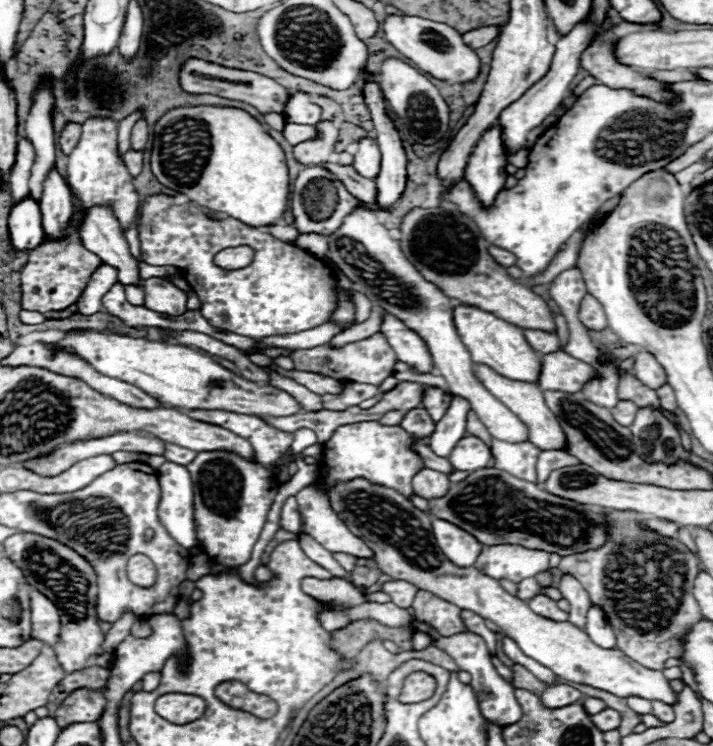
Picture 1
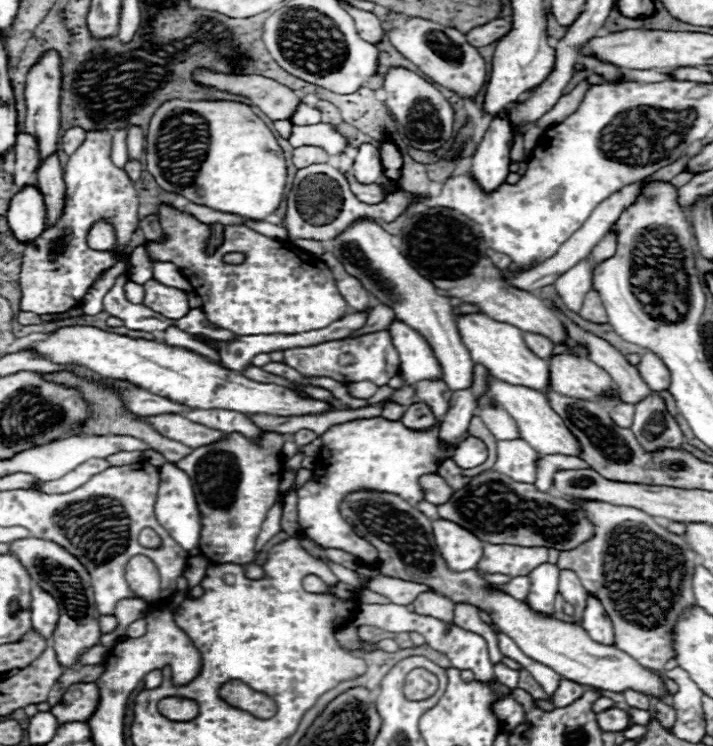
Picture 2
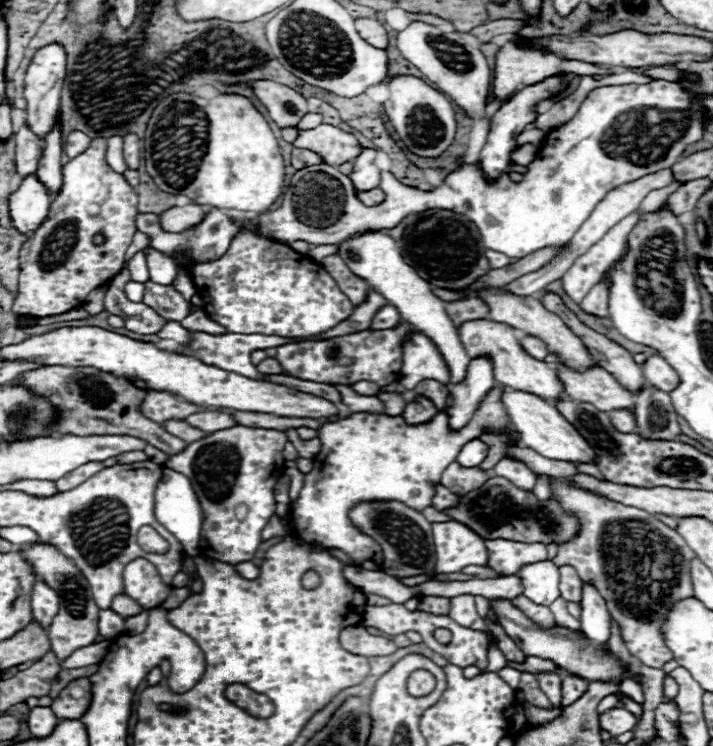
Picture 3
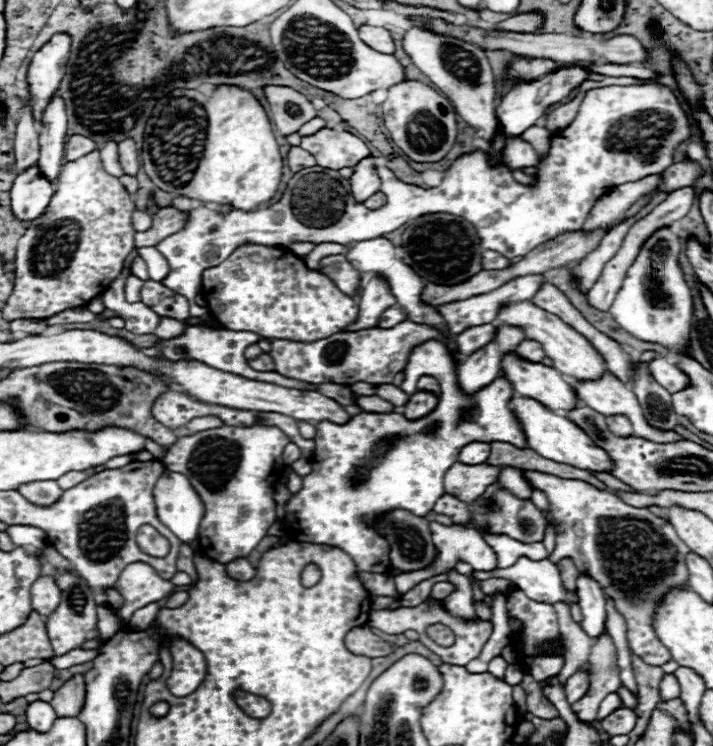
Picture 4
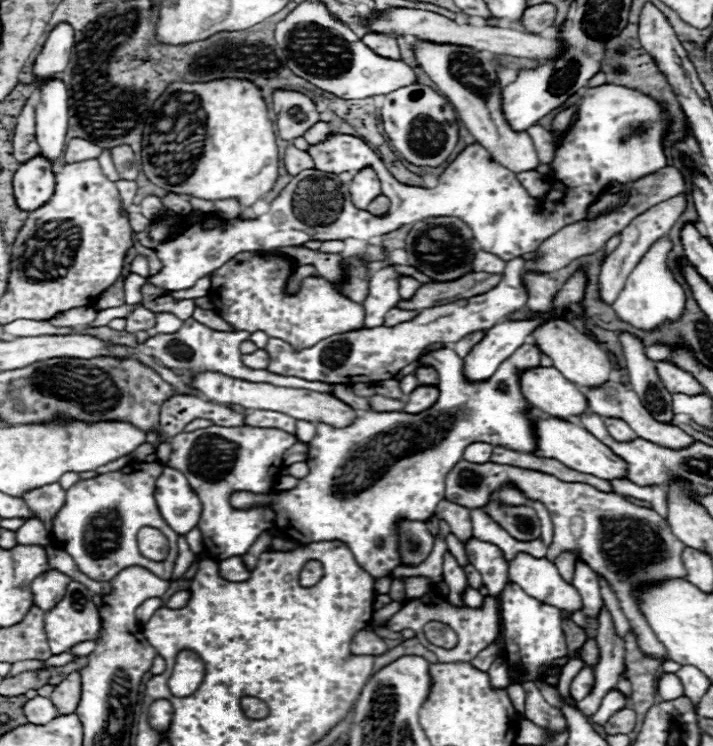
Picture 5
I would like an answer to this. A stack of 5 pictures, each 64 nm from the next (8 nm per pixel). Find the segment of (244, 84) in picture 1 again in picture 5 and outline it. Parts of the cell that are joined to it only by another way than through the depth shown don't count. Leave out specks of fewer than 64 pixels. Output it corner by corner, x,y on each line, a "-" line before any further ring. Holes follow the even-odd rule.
276,90
272,106
276,112
276,126
280,128
278,136
286,142
304,136
316,122
320,122
320,112
316,110
316,104
300,92

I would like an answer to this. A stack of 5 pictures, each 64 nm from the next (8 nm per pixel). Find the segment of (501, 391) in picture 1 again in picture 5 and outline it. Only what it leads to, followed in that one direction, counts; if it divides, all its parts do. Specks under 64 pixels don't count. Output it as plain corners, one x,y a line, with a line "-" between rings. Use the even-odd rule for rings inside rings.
538,416
536,418
536,432
538,432
540,456
544,456
544,458
554,458
572,470
578,470
582,474
592,474
602,480
626,478
626,474
628,474
628,466
624,464
624,460
620,456
616,456
606,444
600,444
600,440
596,440
590,432
586,432
578,424

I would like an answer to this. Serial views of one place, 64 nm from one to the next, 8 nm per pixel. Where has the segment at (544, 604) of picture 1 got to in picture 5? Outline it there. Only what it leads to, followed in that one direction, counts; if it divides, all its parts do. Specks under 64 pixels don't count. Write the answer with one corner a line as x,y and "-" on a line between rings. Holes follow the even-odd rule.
524,552
516,554
508,568
508,580
544,604
552,604
568,612
582,610
582,598
576,588
568,584
558,574
558,568
546,558
526,556

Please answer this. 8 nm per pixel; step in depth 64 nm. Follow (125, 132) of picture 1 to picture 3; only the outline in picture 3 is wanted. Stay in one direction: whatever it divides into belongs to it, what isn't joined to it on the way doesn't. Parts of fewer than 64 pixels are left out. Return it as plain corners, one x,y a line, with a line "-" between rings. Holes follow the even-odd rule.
112,136
112,138
108,140
108,146
106,146
106,162
108,162
108,166
110,166
114,172
118,172
118,174
122,174
122,172
126,170
124,156
122,156
122,138

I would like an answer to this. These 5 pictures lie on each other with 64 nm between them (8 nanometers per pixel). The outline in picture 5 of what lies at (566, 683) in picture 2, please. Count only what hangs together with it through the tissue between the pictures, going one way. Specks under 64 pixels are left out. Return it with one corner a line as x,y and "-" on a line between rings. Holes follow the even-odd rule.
584,666
578,676
572,680
572,686
570,686
570,694
574,700
584,700
594,688
594,670

